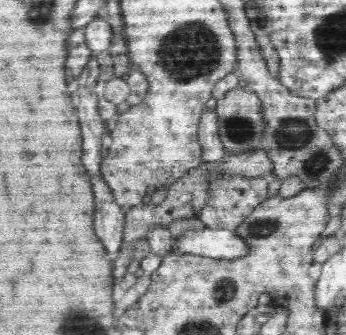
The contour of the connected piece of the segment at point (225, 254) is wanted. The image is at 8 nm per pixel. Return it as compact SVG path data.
M207 227L183 232L174 247L185 254L222 260L242 258L248 252L248 245L235 231Z

